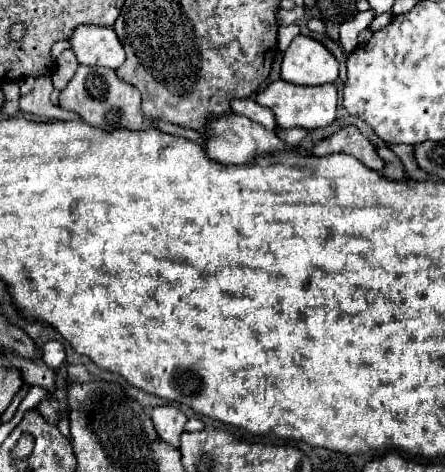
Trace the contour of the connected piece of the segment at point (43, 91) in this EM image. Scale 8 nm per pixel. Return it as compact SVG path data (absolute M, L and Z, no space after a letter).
M40 76L35 80L35 86L27 96L21 96L21 112L31 112L45 118L55 118L61 122L69 120L81 120L77 114L61 110L59 106L53 106L49 102L49 95L54 90L50 76Z

